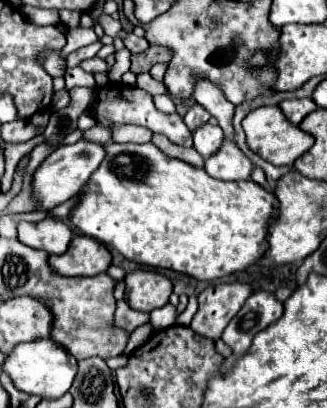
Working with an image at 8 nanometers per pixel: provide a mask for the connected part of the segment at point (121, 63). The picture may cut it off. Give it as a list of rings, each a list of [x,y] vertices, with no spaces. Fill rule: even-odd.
[[[121,49],[115,53],[115,64],[108,72],[108,77],[111,82],[121,82],[122,75],[130,70],[131,53],[127,49]]]

